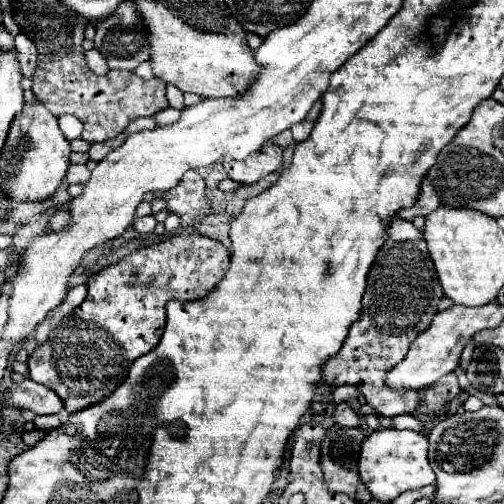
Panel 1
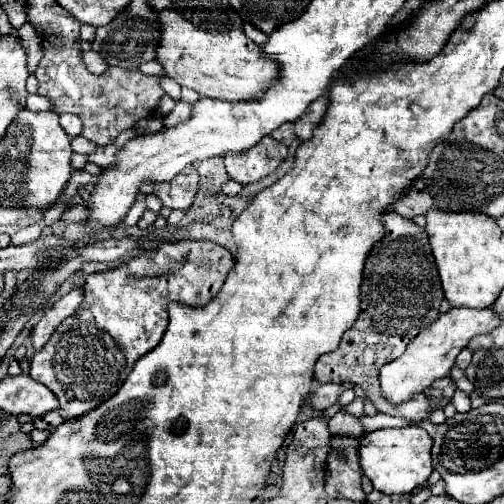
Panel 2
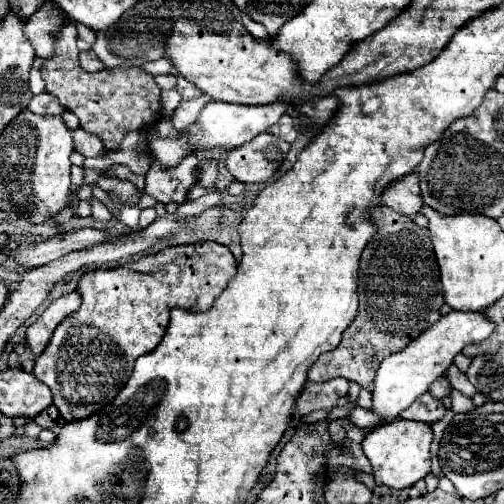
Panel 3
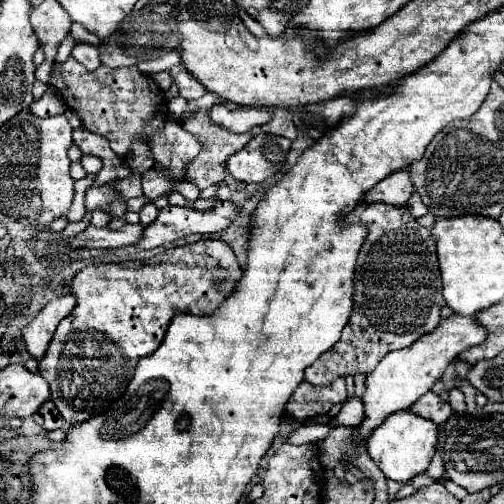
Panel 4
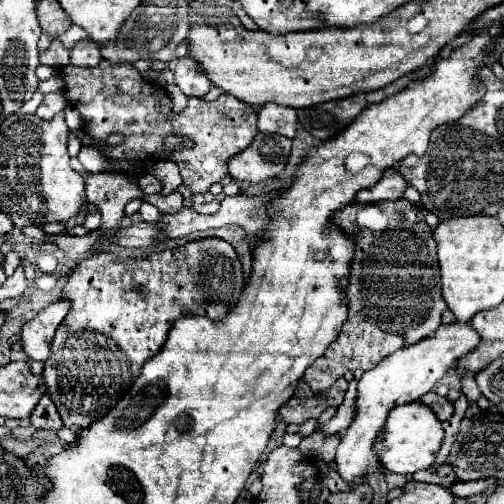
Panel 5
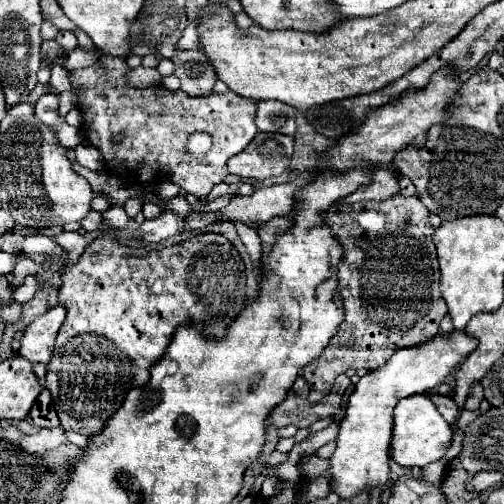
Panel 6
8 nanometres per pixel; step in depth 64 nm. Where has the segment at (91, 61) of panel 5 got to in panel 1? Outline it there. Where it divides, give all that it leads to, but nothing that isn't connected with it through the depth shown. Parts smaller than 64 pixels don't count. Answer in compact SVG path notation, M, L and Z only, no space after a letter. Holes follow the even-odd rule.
M94 48L94 50L88 50L86 52L86 62L88 62L88 66L90 66L90 70L94 72L94 74L98 74L98 76L102 76L102 74L106 74L110 68L108 68L108 62L106 62L106 58Z

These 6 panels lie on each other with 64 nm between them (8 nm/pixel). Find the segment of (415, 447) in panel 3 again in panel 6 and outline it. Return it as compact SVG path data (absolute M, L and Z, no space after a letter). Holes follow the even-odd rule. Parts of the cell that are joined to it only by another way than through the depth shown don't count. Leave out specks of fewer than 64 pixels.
M424 394L404 398L396 404L392 428L394 430L392 430L392 440L390 440L390 458L398 466L404 466L404 468L414 468L414 466L424 468L426 464L440 460L446 454L448 444L452 440L450 424L440 416L432 400Z

